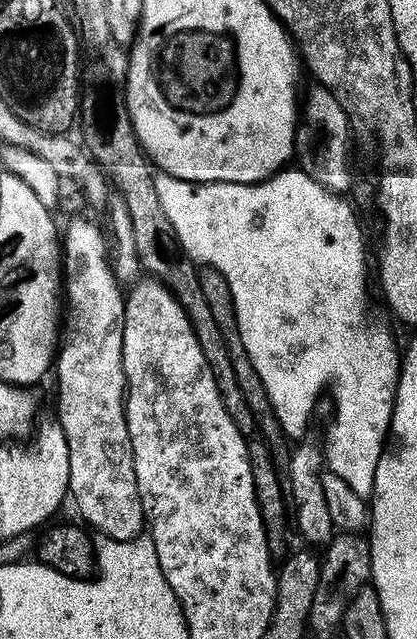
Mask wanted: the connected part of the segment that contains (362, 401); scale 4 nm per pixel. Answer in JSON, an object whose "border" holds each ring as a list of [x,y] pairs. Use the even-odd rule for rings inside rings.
{"border":[[[284,168],[272,178],[266,178],[263,182],[254,184],[237,184],[236,182],[182,182],[180,178],[174,178],[165,173],[160,173],[157,178],[159,198],[167,210],[169,224],[175,225],[175,236],[179,239],[184,254],[196,264],[212,266],[225,280],[231,289],[235,315],[237,316],[237,328],[241,332],[241,340],[245,344],[245,352],[249,360],[253,360],[253,368],[257,368],[257,376],[261,376],[265,392],[275,409],[275,415],[279,421],[280,431],[291,438],[302,439],[303,429],[315,410],[315,401],[319,393],[326,386],[331,386],[331,394],[335,397],[335,419],[327,430],[327,443],[322,443],[322,455],[328,471],[335,473],[345,483],[349,484],[357,496],[364,500],[370,499],[375,489],[375,469],[379,458],[383,455],[383,447],[389,437],[391,429],[391,417],[395,407],[395,393],[399,383],[399,368],[401,365],[401,350],[395,347],[395,338],[383,326],[371,322],[367,326],[367,250],[363,247],[363,230],[351,211],[351,206],[346,197],[326,190],[313,176],[309,176],[302,168]]]}

